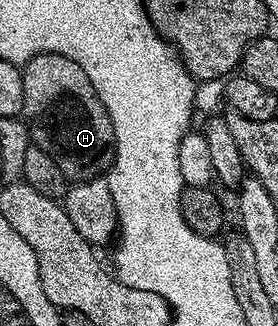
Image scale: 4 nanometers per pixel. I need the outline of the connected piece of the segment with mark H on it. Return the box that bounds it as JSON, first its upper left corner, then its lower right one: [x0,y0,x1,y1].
[22,53,114,184]

